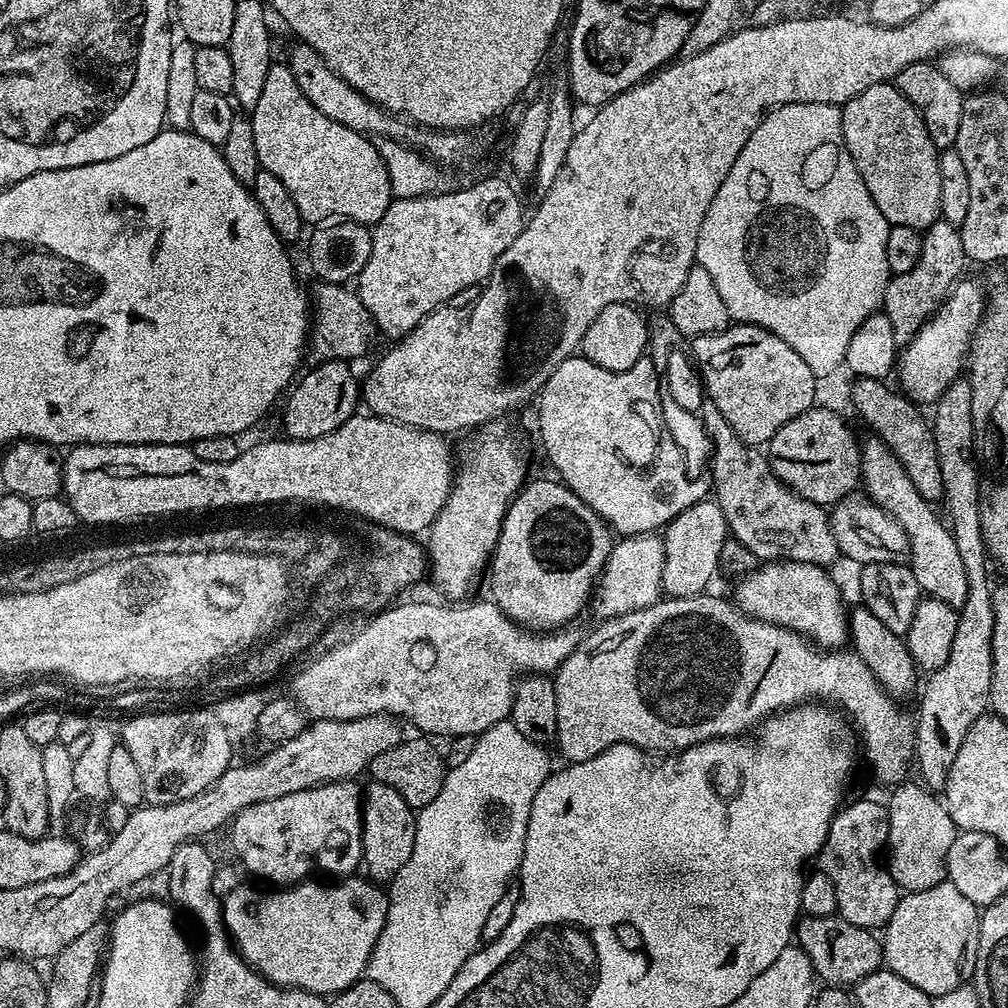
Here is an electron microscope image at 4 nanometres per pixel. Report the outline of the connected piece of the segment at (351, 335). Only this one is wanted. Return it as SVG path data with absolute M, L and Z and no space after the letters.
M323 282L317 283L315 285L317 288L313 290L313 292L310 292L310 300L311 303L314 305L314 315L311 317L310 320L310 339L307 341L306 344L306 352L307 355L310 357L313 356L313 361L316 362L323 362L326 360L347 360L349 362L356 362L356 359L359 358L359 356L364 356L368 352L368 347L372 344L372 339L375 338L375 336L378 336L378 329L376 324L372 320L371 314L366 310L366 306L362 306L362 302L360 301L359 295L355 291L351 292L351 287L342 285L342 284L326 284Z

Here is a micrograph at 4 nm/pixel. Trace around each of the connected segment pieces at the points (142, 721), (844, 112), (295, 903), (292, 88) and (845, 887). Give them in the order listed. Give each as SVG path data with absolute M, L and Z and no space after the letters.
M154 710L145 711L143 714L136 714L133 720L128 720L124 724L124 729L118 732L119 739L126 746L126 750L130 750L130 754L134 757L134 762L138 762L138 771L142 774L142 786L144 787L144 799L148 804L173 804L179 800L186 798L194 798L199 792L205 792L214 782L218 782L218 778L222 778L222 774L233 763L232 760L232 736L226 726L220 727L217 723L218 716L207 710L163 710L164 712L152 712Z
M895 83L875 84L862 90L862 94L850 98L840 108L840 125L846 150L850 150L850 158L854 158L858 174L862 174L862 182L866 182L870 198L874 198L874 206L882 210L882 218L886 218L889 225L897 224L926 230L935 220L941 219L938 202L940 152L934 146L934 142L930 142L930 134L926 134L926 126L918 110L910 106L910 102L896 89Z
M308 878L291 886L280 886L275 890L268 890L272 892L259 892L256 888L236 888L228 897L225 895L222 900L224 925L240 955L265 980L270 980L273 984L280 985L281 988L301 988L303 992L313 992L315 996L331 998L338 992L345 992L350 985L355 984L357 980L367 973L368 959L371 958L374 946L382 934L382 926L386 922L386 914L388 913L388 898L385 889L379 883L367 878L361 878L361 880L352 879L356 878L340 878L335 882L328 882L332 884L319 884L316 878Z
M273 62L270 66L262 94L258 98L258 106L250 110L250 119L261 169L274 174L274 178L280 179L282 186L290 190L305 225L319 226L333 218L339 218L375 226L392 205L394 197L390 174L387 173L386 163L383 162L377 145L369 137L350 130L350 126L341 126L331 118L326 118L326 114L321 114L307 100L306 94L298 90L298 82L294 82L294 74L290 74L287 63Z
M856 800L853 804L845 803L832 819L830 830L826 834L826 842L818 853L819 871L834 882L834 895L838 898L836 912L846 922L854 922L854 926L862 926L869 930L883 929L900 901L902 890L894 882L888 872L882 853L888 842L890 818L888 817L887 803L876 800Z

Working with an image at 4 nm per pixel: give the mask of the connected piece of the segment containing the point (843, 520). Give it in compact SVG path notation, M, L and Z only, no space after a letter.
M864 494L843 496L837 504L831 505L828 518L830 526L834 530L834 542L838 542L838 550L843 559L857 560L857 565L873 564L874 562L905 563L909 559L911 548L906 538L906 530L902 530L900 523L886 510L879 508L873 500Z

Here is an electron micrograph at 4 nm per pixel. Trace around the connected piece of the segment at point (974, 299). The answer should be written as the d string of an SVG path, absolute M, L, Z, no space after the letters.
M967 278L957 280L936 313L899 349L894 376L900 379L899 391L909 400L920 406L931 405L952 383L961 379L968 349L972 347L972 335L984 313L985 299L983 287Z

